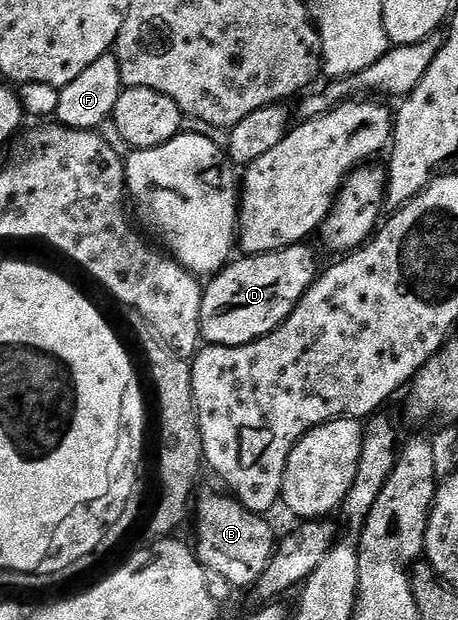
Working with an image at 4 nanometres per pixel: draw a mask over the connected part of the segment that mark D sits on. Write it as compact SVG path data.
M310 243L239 258L239 261L231 260L205 282L200 327L206 345L223 345L231 349L276 331L276 327L280 327L280 323L284 323L284 319L296 311L300 299L304 299L320 272L318 253Z

